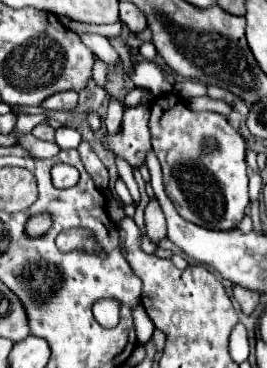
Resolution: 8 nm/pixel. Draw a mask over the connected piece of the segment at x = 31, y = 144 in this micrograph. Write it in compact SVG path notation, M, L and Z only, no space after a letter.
M26 133L26 135L16 135L18 139L18 145L22 149L26 149L32 157L36 159L48 159L48 157L54 157L58 155L58 145L56 143L46 143L46 141L40 141L36 139L32 133Z

